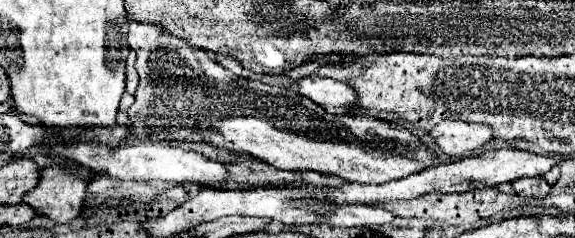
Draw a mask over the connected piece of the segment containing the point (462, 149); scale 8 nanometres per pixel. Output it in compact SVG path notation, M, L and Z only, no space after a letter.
M443 120L429 132L447 158L461 158L491 140L493 130L483 124L467 124L459 120Z

